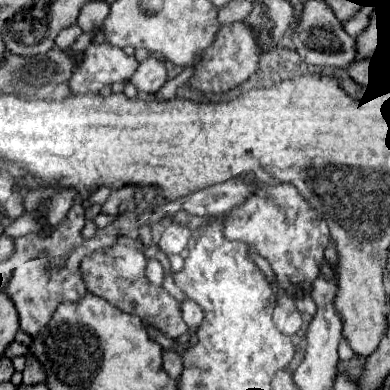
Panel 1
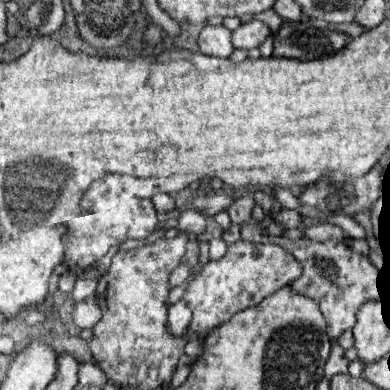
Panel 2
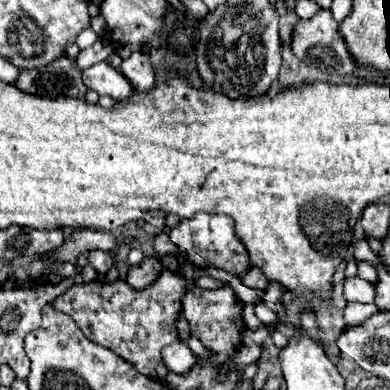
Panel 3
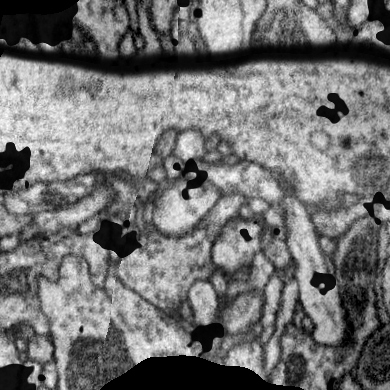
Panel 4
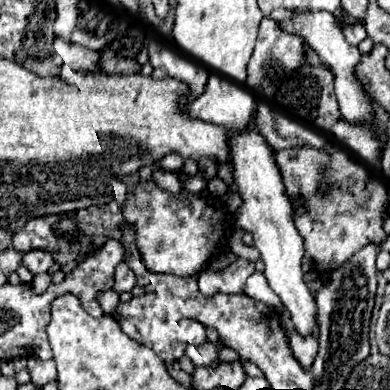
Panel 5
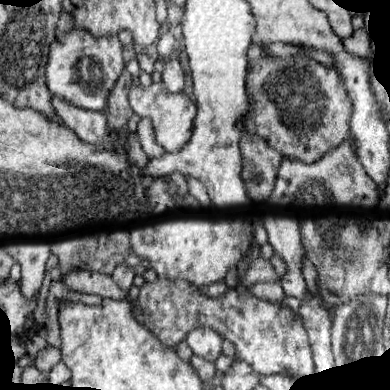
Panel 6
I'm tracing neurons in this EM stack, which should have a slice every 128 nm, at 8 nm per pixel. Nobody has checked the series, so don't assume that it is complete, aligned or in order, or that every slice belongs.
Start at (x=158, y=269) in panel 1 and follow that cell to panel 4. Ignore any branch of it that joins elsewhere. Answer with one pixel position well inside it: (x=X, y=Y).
(x=182, y=209)

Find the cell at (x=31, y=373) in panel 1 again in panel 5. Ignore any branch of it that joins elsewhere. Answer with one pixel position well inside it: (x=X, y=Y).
(x=42, y=372)

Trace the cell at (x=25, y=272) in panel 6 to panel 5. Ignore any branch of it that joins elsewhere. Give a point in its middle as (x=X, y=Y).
(x=39, y=262)

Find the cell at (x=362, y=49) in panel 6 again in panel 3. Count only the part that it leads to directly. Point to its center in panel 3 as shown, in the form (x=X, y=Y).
(x=306, y=10)

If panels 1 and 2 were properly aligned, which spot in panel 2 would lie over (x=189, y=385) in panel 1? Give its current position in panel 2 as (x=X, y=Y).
(x=184, y=377)

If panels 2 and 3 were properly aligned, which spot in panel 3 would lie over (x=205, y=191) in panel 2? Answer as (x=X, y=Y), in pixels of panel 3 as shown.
(x=138, y=222)

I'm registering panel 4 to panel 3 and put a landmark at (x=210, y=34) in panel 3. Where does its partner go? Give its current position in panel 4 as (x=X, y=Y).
(x=253, y=15)

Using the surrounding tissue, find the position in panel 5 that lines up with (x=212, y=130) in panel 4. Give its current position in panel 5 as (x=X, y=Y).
(x=203, y=168)

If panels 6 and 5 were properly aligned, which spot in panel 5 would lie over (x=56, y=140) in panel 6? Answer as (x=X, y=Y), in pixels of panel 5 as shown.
(x=80, y=118)

